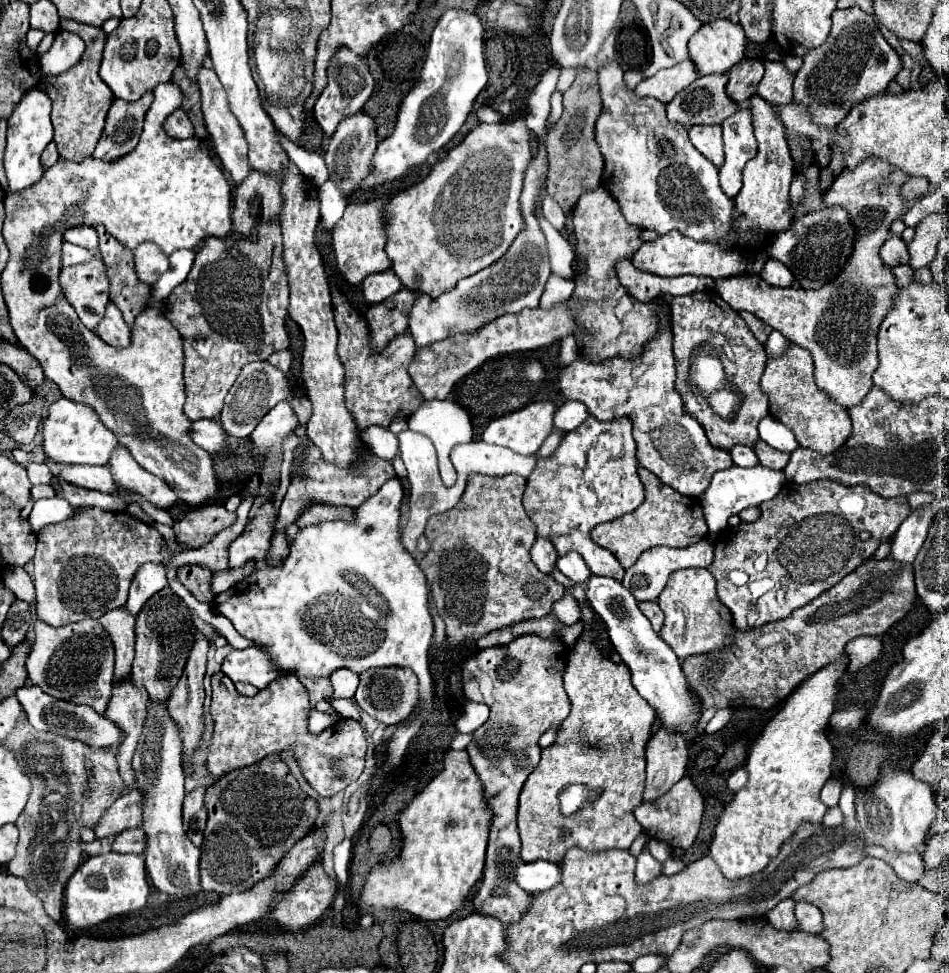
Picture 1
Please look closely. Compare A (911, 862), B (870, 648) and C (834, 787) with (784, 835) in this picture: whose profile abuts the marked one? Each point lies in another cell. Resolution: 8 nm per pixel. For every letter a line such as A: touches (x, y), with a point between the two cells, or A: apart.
A: apart
B: touches (849, 658)
C: touches (820, 794)

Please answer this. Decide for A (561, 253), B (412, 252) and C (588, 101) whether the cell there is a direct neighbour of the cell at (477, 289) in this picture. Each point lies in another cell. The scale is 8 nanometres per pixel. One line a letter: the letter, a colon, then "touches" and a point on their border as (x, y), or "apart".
A: touches (544, 238)
B: touches (509, 245)
C: touches (548, 164)

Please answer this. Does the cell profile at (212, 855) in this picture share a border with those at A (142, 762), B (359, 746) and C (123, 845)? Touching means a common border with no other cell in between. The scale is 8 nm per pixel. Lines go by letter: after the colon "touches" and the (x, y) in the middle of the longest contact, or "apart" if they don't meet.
A: touches (199, 869)
B: touches (249, 765)
C: apart

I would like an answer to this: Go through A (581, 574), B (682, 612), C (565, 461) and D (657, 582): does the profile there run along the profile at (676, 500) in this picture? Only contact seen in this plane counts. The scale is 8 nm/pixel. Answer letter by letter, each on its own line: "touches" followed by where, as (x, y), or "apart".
A: apart
B: apart
C: touches (616, 518)
D: touches (667, 546)

